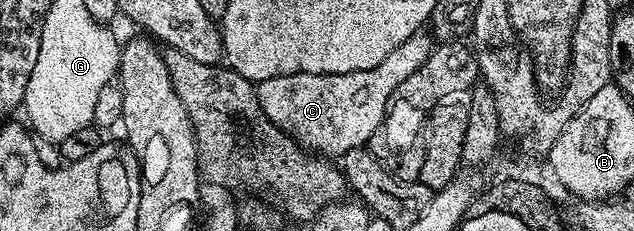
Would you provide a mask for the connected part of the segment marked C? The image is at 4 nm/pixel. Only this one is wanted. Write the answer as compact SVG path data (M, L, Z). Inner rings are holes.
M420 30L372 70L352 74L297 72L257 81L258 101L263 114L297 144L322 158L341 158L348 150L369 145L372 134L386 118L400 82L416 74L435 47L435 37Z

